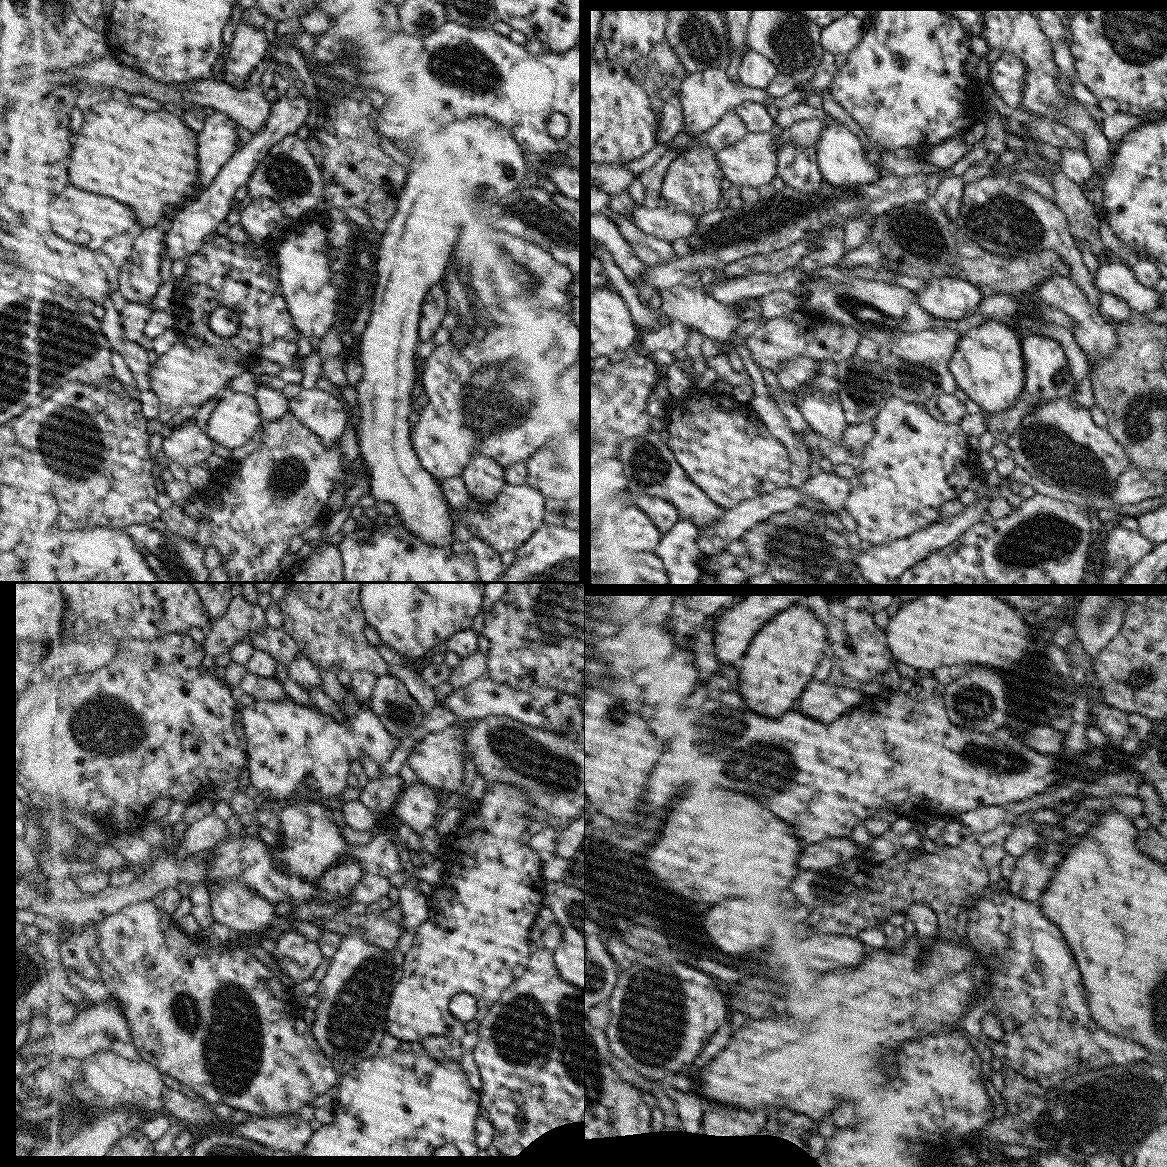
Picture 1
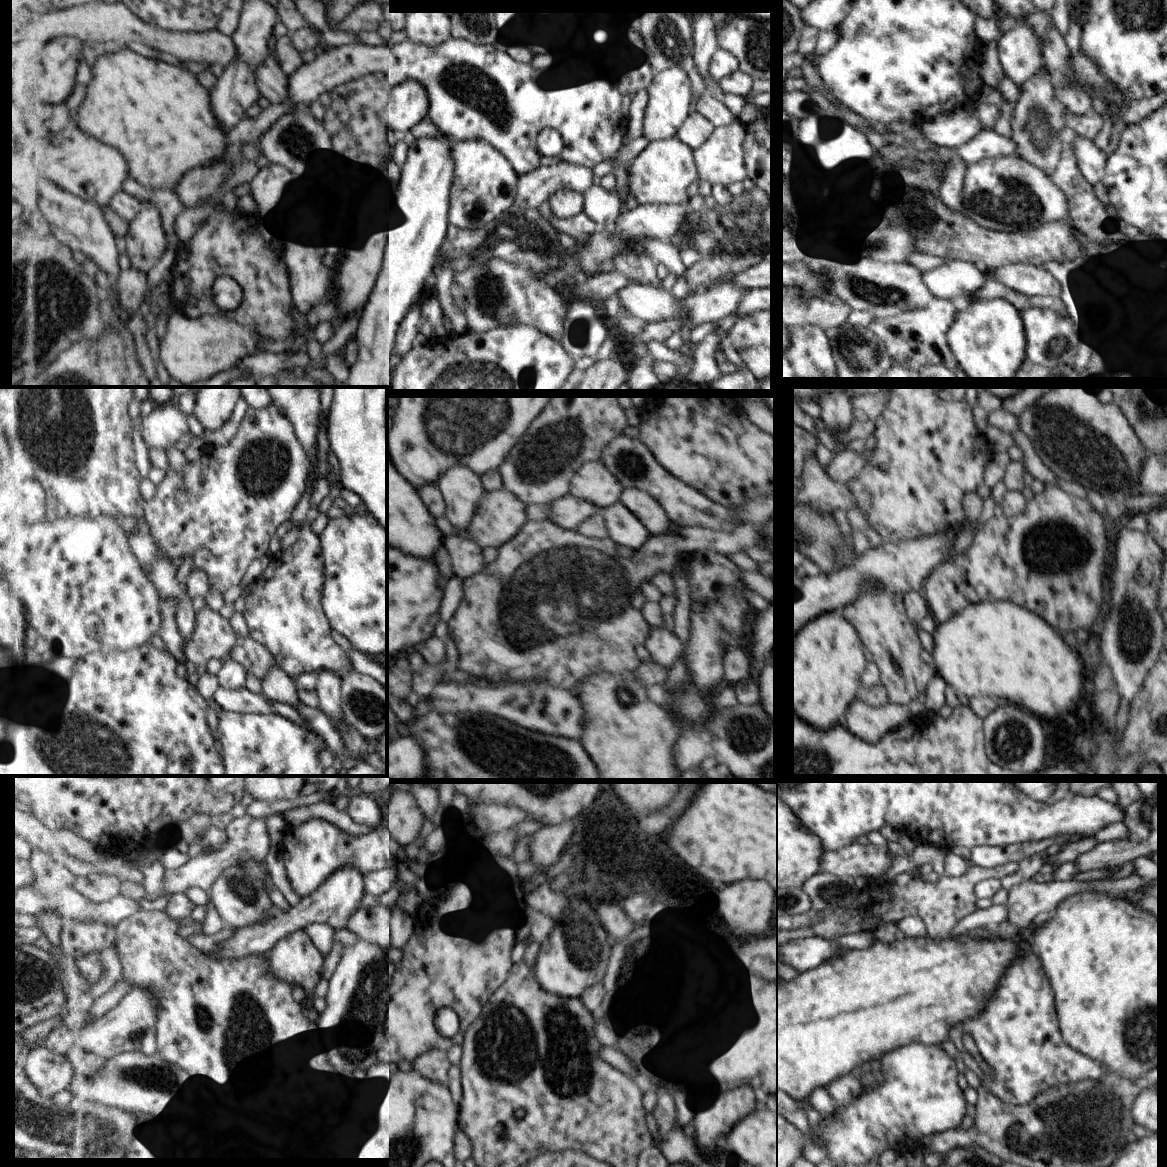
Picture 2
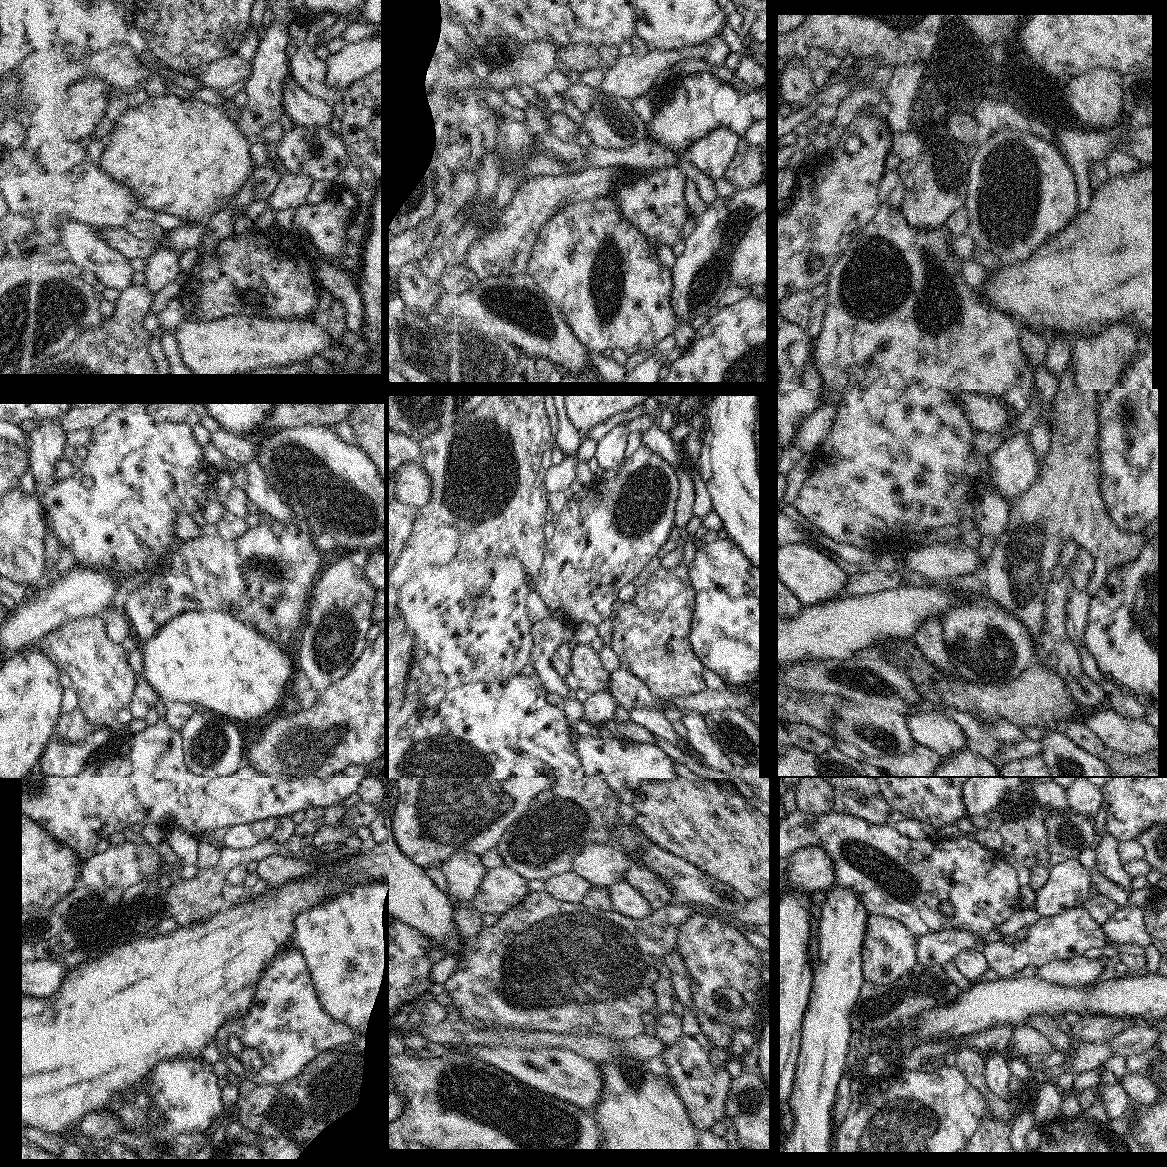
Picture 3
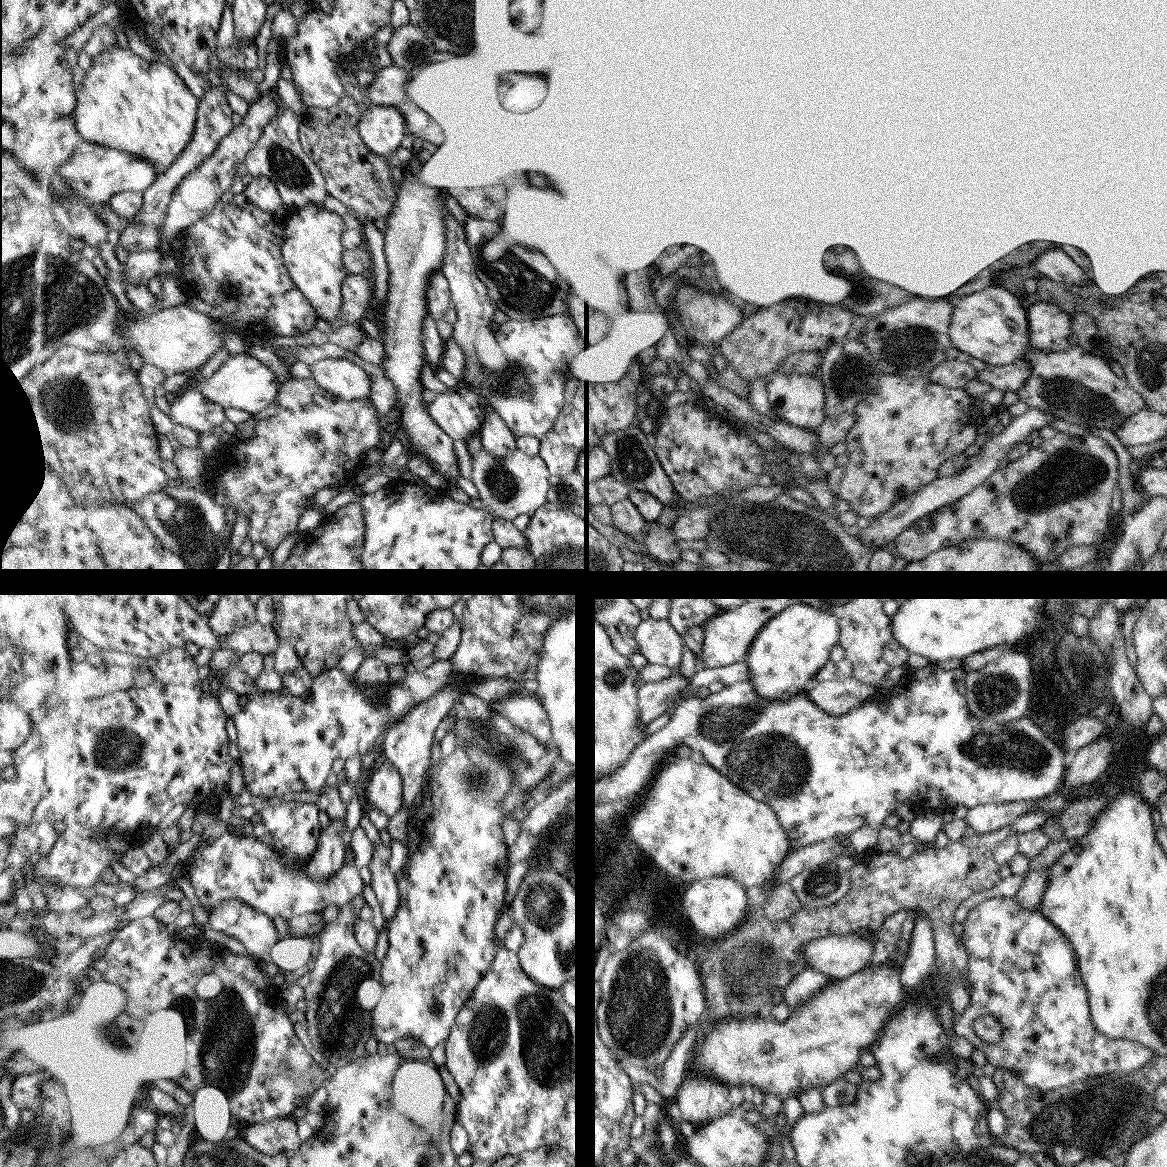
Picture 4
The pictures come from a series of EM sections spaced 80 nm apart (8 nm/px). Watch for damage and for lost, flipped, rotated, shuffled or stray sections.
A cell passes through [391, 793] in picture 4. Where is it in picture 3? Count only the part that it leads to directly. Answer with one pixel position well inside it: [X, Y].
[795, 82]

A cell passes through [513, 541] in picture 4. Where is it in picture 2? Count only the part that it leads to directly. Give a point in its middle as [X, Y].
[467, 556]

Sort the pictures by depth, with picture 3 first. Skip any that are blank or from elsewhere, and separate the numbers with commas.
3, 2, 1, 4

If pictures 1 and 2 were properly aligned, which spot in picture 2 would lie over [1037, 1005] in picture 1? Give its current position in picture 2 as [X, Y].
[1009, 1019]

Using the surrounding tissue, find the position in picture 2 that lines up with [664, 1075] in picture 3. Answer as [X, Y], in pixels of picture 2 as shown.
[658, 704]

